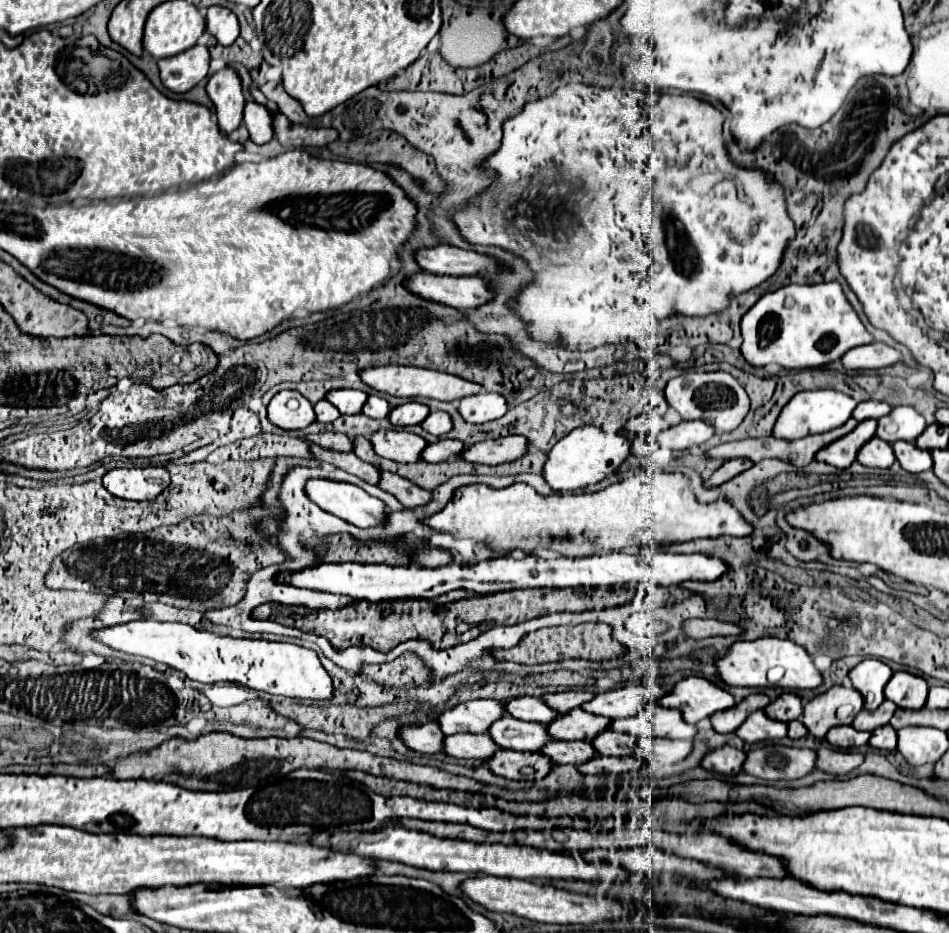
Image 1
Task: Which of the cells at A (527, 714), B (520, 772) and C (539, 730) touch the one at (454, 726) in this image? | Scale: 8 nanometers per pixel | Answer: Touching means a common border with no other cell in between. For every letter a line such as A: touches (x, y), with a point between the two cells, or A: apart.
A: touches (505, 708)
B: apart
C: touches (494, 722)

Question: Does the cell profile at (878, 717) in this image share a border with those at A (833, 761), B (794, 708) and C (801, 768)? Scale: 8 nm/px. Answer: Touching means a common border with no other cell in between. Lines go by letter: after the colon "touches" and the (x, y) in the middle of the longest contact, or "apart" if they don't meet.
A: apart
B: apart
C: apart

